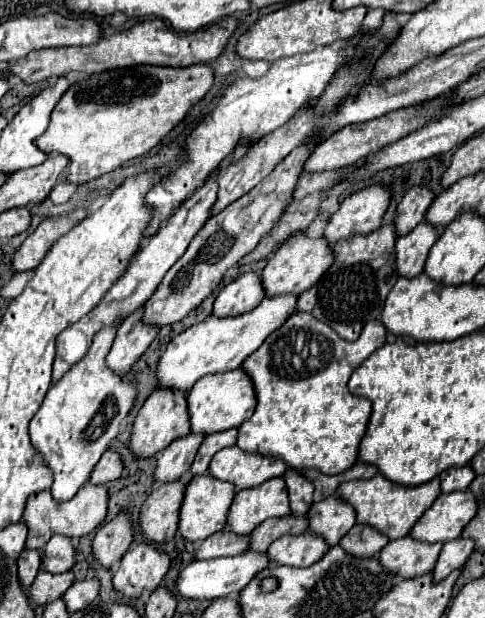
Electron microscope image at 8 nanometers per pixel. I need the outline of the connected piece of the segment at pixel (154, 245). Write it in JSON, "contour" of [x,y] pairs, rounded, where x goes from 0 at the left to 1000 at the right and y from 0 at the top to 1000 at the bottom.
{"contour":[[[445,275],[437,285],[425,288],[425,294],[400,307],[400,314],[375,327],[371,337],[359,340],[359,346],[338,359],[338,366],[305,388],[305,395],[293,398],[293,405],[276,414],[276,421],[268,424],[268,434],[256,440],[256,447],[223,469],[223,476],[210,482],[210,489],[169,518],[161,518],[157,524],[148,524],[144,531],[136,531],[136,537],[128,537],[120,544],[120,573],[111,579],[111,599],[107,599],[107,621],[120,621],[120,615],[153,592],[153,586],[161,586],[186,563],[186,550],[194,550],[194,537],[202,537],[214,528],[239,528],[252,524],[252,518],[260,511],[268,511],[272,505],[280,505],[289,495],[297,495],[297,489],[318,476],[318,469],[326,466],[326,460],[334,456],[338,443],[346,440],[346,434],[384,408],[392,388],[400,388],[400,382],[416,372],[416,366],[425,362],[425,356],[433,353],[433,337],[445,330],[449,324],[449,278]]]}

